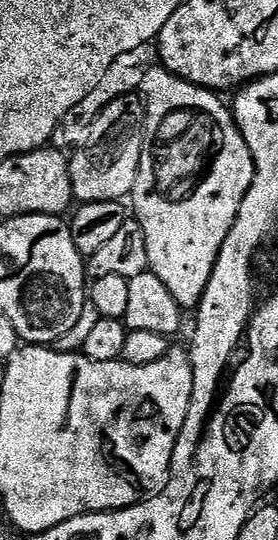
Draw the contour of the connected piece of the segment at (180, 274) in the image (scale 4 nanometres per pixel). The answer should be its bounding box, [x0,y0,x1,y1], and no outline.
[131,65,257,309]

